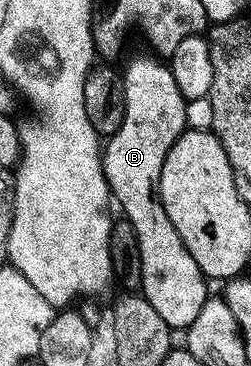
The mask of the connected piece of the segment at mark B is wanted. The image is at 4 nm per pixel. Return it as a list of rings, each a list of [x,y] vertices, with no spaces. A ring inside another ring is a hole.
[[[162,60],[135,61],[122,74],[123,90],[127,96],[125,103],[125,123],[121,123],[121,131],[106,142],[102,154],[103,174],[107,176],[107,187],[114,200],[123,208],[122,216],[133,223],[133,231],[137,231],[137,243],[141,247],[141,282],[142,296],[153,303],[153,311],[165,319],[165,323],[173,331],[186,331],[193,323],[197,323],[197,315],[201,315],[201,307],[209,300],[207,293],[208,278],[204,277],[201,267],[197,267],[197,259],[189,255],[181,235],[177,235],[177,227],[169,223],[169,215],[165,215],[163,201],[159,198],[161,171],[165,167],[165,159],[169,151],[177,143],[177,139],[188,132],[187,98],[181,95],[181,87],[177,87],[177,79],[173,75],[170,64]]]

